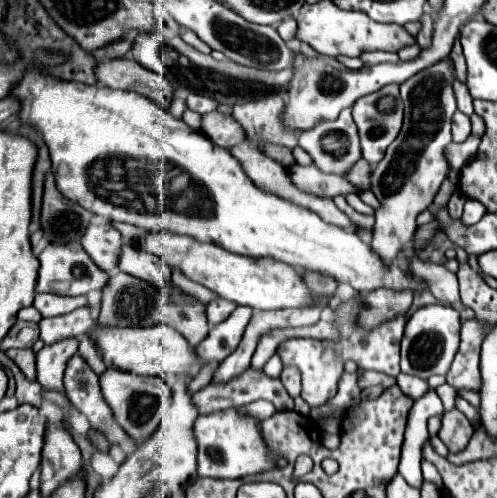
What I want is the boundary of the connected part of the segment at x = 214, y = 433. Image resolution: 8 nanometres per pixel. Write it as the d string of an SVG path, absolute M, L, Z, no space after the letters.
M227 408L223 412L211 412L199 416L195 422L195 436L199 444L199 476L233 480L251 474L261 474L273 468L287 466L285 458L271 458L271 450L261 434L261 422L249 414L241 414L239 408Z

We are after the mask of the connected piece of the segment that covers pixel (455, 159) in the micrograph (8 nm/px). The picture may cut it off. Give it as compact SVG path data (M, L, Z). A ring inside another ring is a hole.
M469 136L467 142L451 142L447 148L445 148L445 156L447 156L447 164L449 164L449 170L459 170L463 164L467 164L475 154L477 154L477 146L479 146L481 138L479 136Z

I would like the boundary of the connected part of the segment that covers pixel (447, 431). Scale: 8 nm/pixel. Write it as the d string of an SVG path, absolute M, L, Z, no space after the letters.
M453 408L443 416L443 426L439 438L447 446L449 452L461 452L467 446L474 433L473 426L463 412Z

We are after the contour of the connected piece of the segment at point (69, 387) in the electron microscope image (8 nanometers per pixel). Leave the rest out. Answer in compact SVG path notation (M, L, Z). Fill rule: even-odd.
M75 356L69 360L67 364L67 372L65 372L65 394L67 398L89 418L91 426L101 430L113 444L119 444L121 440L129 440L129 436L119 428L119 424L115 424L115 418L111 414L111 408L107 406L107 402L103 400L103 394L101 394L101 386L99 386L99 376L95 376L85 364L83 364L83 358L81 356Z

